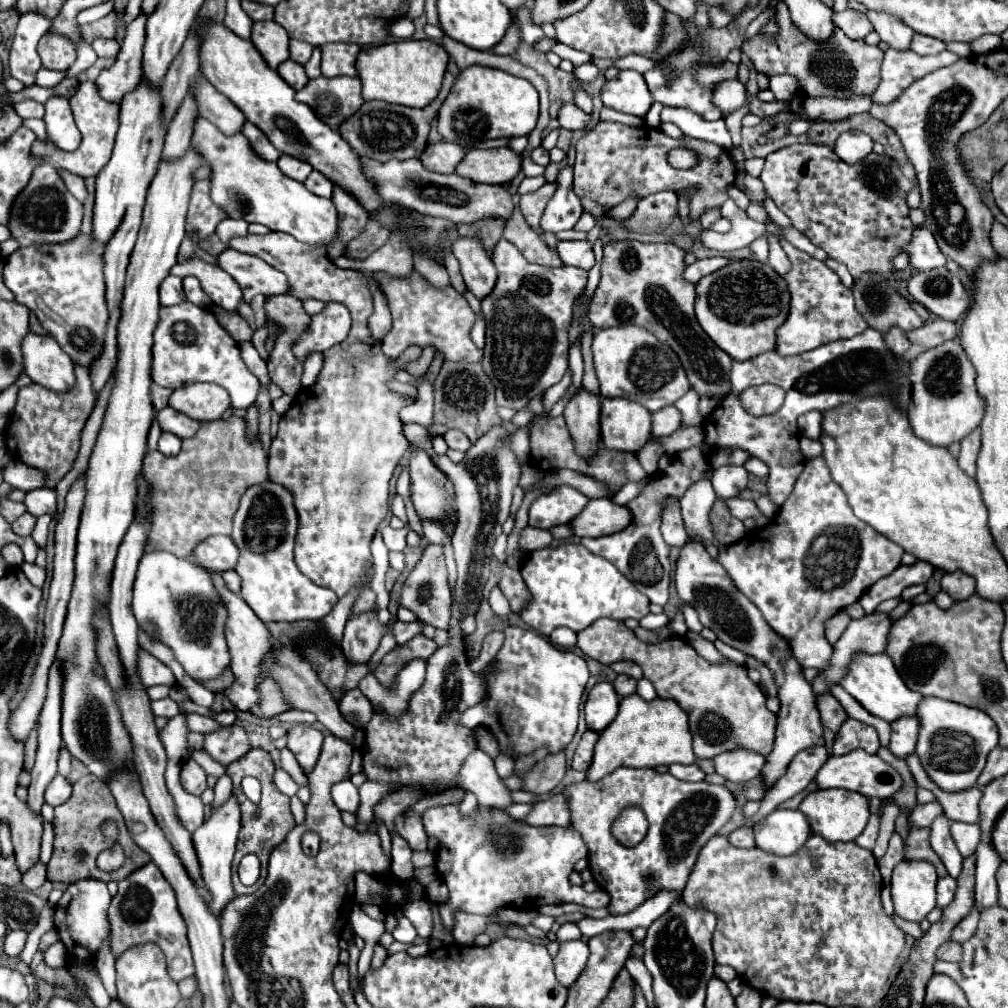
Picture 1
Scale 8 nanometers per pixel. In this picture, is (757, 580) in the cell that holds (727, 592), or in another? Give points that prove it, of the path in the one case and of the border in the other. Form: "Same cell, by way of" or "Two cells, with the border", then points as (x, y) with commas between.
Two cells, with the border (718, 559), (718, 562), (726, 569), (728, 576), (734, 581), (740, 592), (753, 601), (757, 609), (762, 613), (764, 620), (776, 632)

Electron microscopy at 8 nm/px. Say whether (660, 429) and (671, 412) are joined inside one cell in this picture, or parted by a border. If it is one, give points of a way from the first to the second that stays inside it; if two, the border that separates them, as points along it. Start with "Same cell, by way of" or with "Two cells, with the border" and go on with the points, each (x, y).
Same cell, by way of (663, 421)

